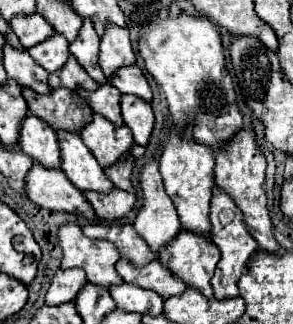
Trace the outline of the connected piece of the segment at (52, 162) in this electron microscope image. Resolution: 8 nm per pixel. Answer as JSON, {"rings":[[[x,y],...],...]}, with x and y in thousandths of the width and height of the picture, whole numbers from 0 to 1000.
{"rings":[[[89,364],[89,389],[75,389],[75,469],[89,469],[123,506],[198,525],[212,519],[205,494],[205,451],[191,407],[157,389],[137,364]]]}

